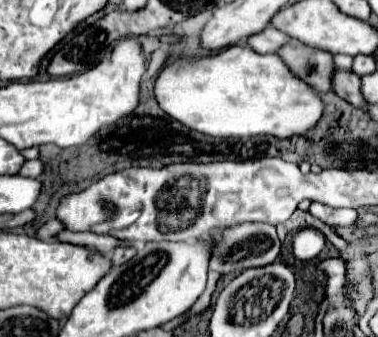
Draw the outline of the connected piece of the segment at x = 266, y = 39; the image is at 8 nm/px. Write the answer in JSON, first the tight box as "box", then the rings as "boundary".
{"box":[248,26,290,54],"boundary":[[[266,26],[262,32],[254,34],[248,38],[248,46],[260,54],[268,54],[268,52],[278,52],[278,48],[282,48],[282,44],[290,42],[290,36],[286,36],[284,32],[276,30],[274,26]]]}

